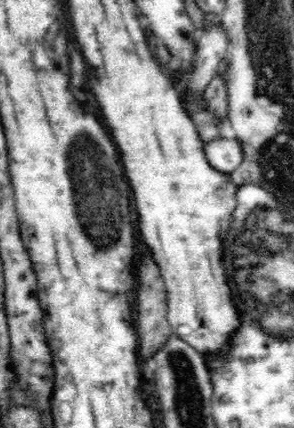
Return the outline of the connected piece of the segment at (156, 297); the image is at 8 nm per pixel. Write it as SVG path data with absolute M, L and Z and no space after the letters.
M144 257L140 265L138 287L138 323L140 355L152 357L162 345L173 337L167 319L167 291L158 264L151 257Z

